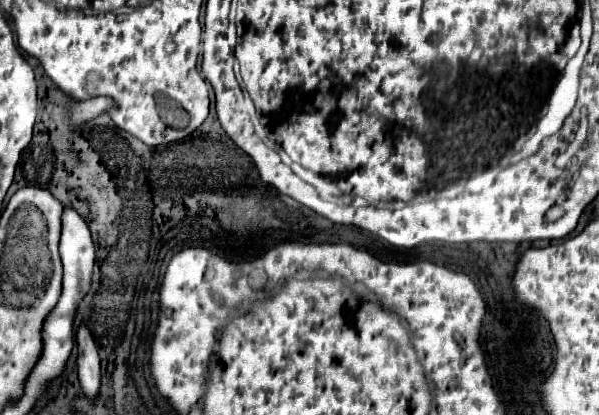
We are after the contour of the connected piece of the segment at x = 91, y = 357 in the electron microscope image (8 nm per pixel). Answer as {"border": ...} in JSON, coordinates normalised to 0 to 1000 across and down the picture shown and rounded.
{"border":[[[135,783],[129,798],[129,836],[132,836],[129,899],[132,899],[135,942],[142,947],[145,961],[159,961],[169,928],[169,880],[165,880],[162,831],[152,812],[152,798],[142,783]]]}

